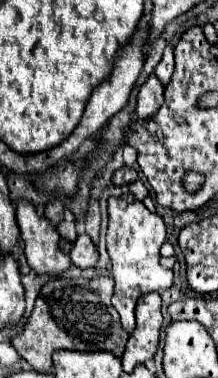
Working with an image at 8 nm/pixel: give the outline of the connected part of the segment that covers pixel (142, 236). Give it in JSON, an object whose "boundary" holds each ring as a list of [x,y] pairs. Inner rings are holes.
{"boundary":[[[126,193],[120,197],[108,197],[108,231],[106,247],[112,261],[112,277],[116,281],[112,305],[120,313],[122,327],[134,331],[136,299],[150,291],[166,291],[172,287],[172,271],[160,265],[160,245],[166,241],[166,225],[158,213],[150,213],[142,201]]]}

